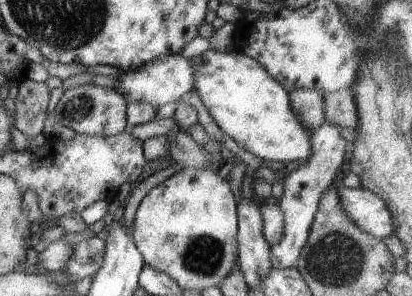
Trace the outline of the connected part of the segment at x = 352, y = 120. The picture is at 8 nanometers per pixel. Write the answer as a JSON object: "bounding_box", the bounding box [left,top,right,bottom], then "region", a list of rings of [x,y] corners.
{"bounding_box":[324,88,359,130],"region":[[[350,88],[325,93],[324,96],[325,120],[331,124],[339,124],[341,128],[349,127],[357,130],[359,112],[355,104],[355,94]]]}

